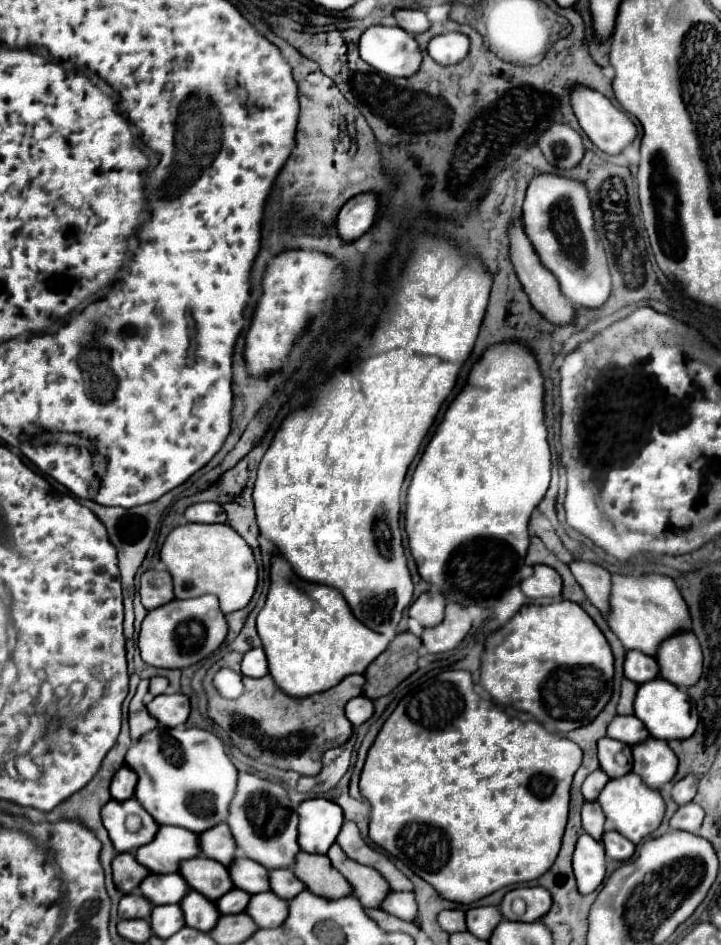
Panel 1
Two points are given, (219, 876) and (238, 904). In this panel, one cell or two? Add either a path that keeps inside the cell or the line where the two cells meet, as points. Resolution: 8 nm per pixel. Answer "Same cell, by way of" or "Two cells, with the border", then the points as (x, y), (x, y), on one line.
Two cells, with the border (215, 902), (217, 899), (223, 897), (225, 893), (232, 891), (235, 887)

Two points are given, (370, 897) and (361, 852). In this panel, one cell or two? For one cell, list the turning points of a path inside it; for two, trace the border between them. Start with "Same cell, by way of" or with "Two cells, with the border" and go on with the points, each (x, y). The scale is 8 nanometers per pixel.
Two cells, with the border (336, 842), (347, 854), (347, 857), (363, 865), (374, 867), (380, 876), (387, 879), (388, 886), (391, 886), (392, 890)

